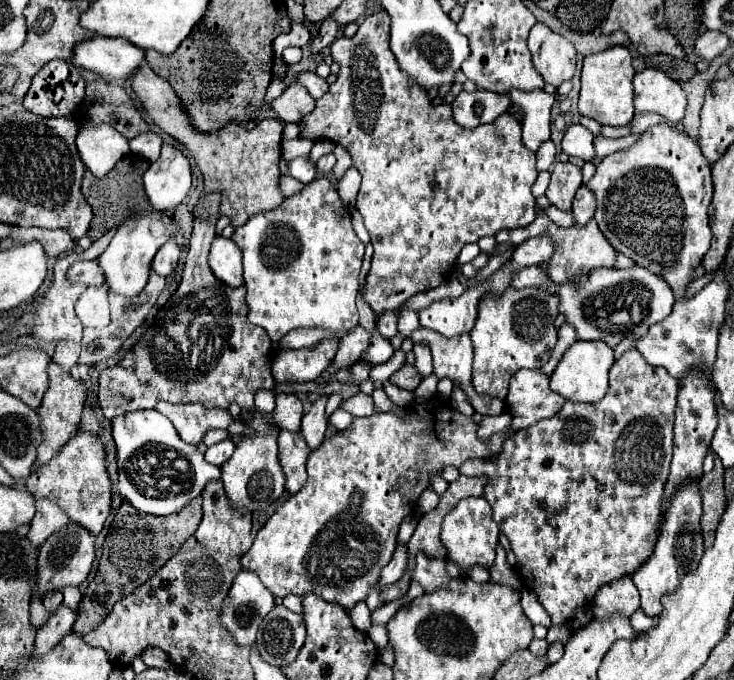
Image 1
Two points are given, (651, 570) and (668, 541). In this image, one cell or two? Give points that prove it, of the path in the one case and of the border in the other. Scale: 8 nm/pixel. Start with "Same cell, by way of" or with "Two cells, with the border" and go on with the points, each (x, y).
Same cell, by way of (662, 557)

